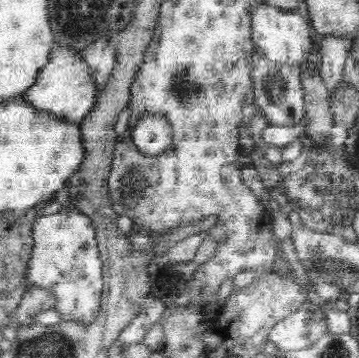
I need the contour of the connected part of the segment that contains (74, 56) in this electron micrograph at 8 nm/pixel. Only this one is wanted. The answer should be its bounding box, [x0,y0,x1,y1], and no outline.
[22,46,96,124]

